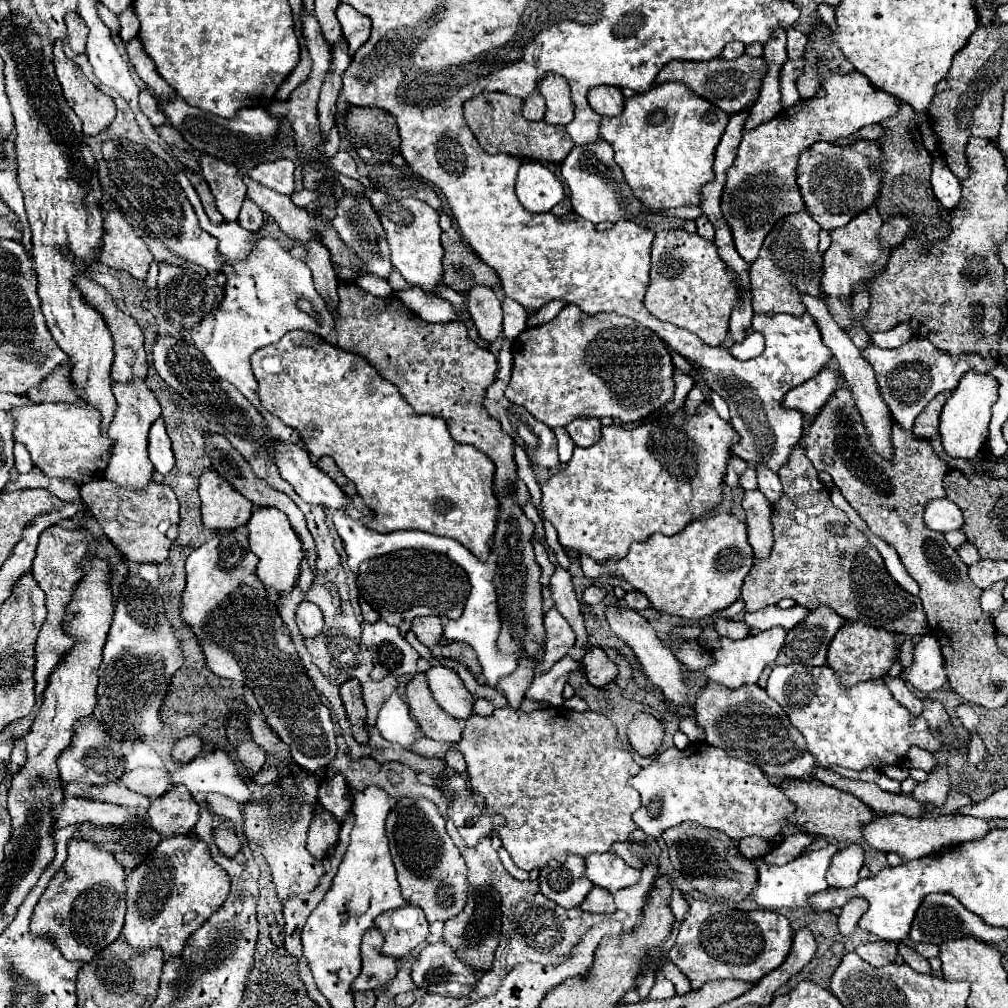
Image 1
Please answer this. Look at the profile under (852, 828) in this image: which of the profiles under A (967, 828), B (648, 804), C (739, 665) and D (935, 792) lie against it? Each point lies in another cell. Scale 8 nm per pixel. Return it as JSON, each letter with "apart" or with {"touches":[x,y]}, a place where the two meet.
{"A":{"touches":[864,824]},"B":{"touches":[789,800]},"C":"apart","D":"apart"}

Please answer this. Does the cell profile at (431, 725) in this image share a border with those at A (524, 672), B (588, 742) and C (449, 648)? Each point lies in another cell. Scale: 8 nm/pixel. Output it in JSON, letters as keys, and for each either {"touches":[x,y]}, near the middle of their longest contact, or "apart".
{"A":"apart","B":{"touches":[443,740]},"C":"apart"}

